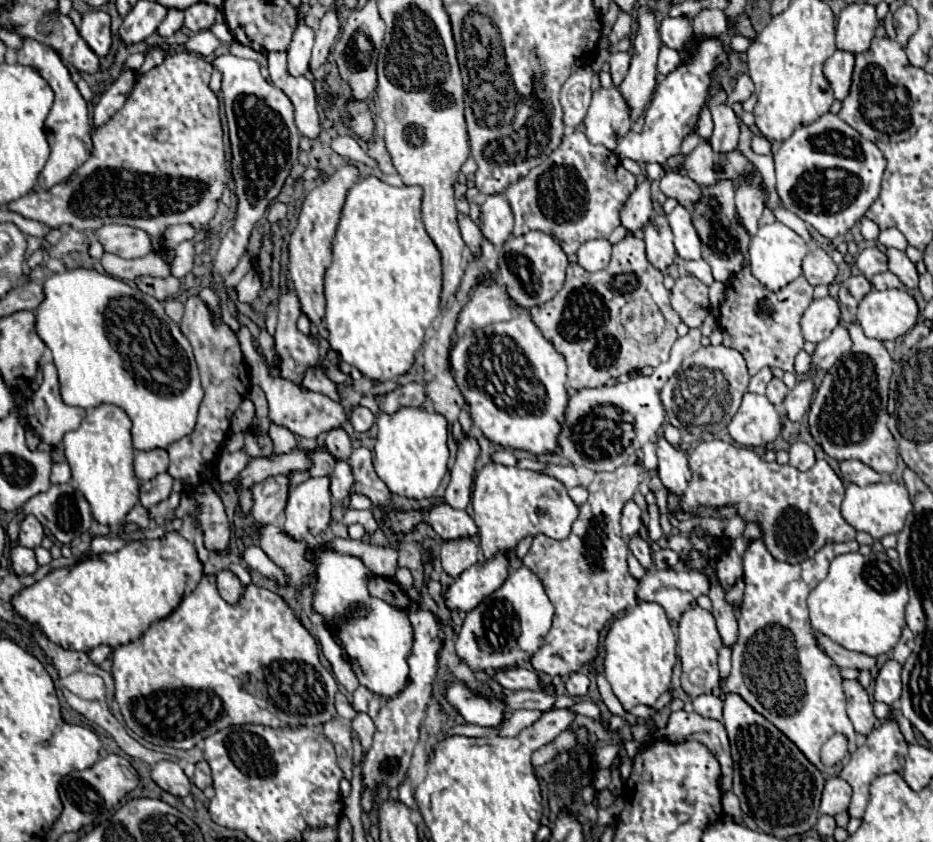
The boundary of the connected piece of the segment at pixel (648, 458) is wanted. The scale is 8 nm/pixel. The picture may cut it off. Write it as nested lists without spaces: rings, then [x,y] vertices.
[[[648,442],[644,446],[644,460],[642,460],[642,466],[646,472],[652,472],[656,468],[656,452],[654,452],[654,442]]]

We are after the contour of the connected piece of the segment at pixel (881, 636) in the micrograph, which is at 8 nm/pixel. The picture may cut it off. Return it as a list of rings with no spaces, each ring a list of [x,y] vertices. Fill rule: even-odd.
[[[850,552],[836,556],[830,562],[828,576],[810,592],[810,624],[846,650],[880,656],[890,652],[898,642],[902,624],[906,624],[906,602],[908,588],[898,562],[892,562],[884,552],[872,552],[868,556]]]

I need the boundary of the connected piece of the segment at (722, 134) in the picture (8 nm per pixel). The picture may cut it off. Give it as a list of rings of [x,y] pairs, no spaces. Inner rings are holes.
[[[718,90],[718,94],[708,102],[708,108],[714,118],[714,132],[710,136],[710,146],[714,152],[732,152],[738,142],[738,120],[732,108],[726,104],[726,92]]]

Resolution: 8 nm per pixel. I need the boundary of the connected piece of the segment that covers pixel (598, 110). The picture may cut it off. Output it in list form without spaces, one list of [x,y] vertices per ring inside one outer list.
[[[600,88],[592,96],[592,104],[584,118],[584,134],[592,144],[616,150],[618,140],[624,138],[630,128],[630,106],[616,88]]]

